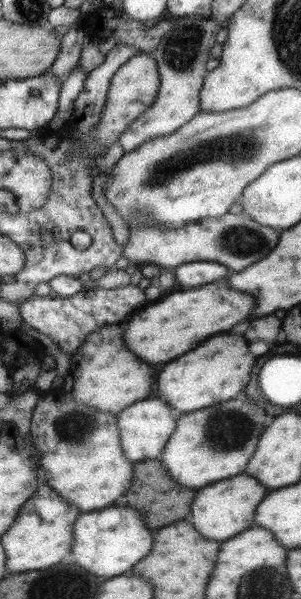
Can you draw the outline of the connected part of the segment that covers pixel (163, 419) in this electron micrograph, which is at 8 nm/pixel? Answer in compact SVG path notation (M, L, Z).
M143 399L117 414L121 447L125 457L133 462L161 459L175 426L177 426L177 417L173 415L173 409L161 399Z

